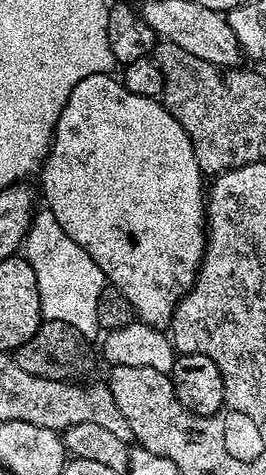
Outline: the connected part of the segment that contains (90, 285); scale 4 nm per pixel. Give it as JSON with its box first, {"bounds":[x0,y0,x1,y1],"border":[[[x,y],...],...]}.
{"bounds":[22,209,106,341],"border":[[[46,209],[33,214],[22,244],[22,255],[34,269],[34,277],[38,277],[41,316],[44,319],[66,321],[66,325],[74,325],[74,329],[78,329],[78,333],[82,333],[89,341],[95,340],[95,335],[99,336],[102,331],[98,325],[97,306],[106,280],[94,257],[90,257],[90,253],[86,253],[78,241],[66,237],[54,213]]]}

